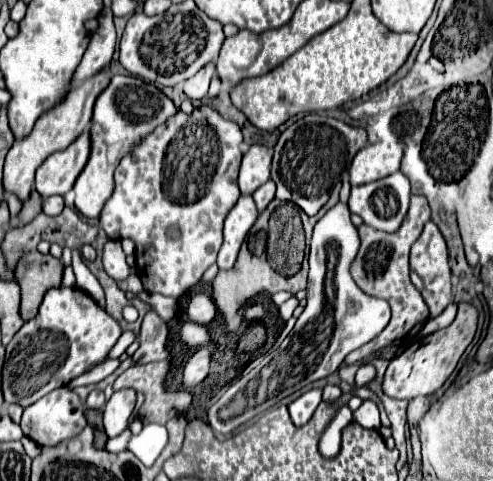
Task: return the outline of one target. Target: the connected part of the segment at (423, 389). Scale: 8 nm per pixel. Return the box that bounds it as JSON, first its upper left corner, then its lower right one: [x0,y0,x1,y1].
[383,303,477,399]

